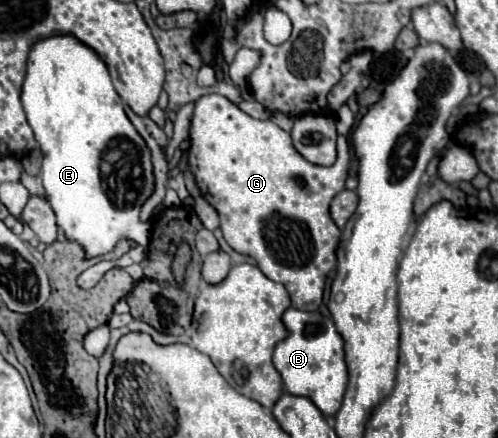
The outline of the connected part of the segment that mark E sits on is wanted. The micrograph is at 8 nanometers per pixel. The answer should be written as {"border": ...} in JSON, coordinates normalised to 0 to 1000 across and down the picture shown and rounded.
{"border":[[[116,80],[64,103],[52,153],[44,240],[88,354],[80,400],[116,518],[133,546],[161,555],[173,591],[221,578],[241,546],[269,550],[293,568],[303,548],[305,511],[281,505],[281,473],[309,441],[301,340],[253,267],[245,226],[229,208],[209,139],[145,80]]]}

